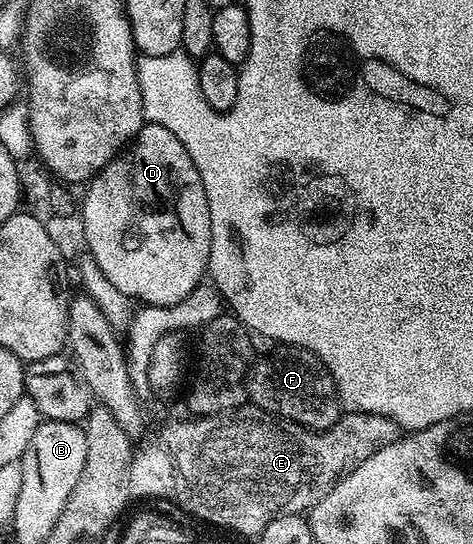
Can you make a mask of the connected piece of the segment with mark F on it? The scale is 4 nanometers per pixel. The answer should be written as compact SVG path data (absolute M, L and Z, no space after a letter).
M285 345L277 350L281 351L254 362L247 380L248 402L312 431L323 432L334 427L343 414L343 408L341 398L337 396L337 386L325 363L306 347Z

